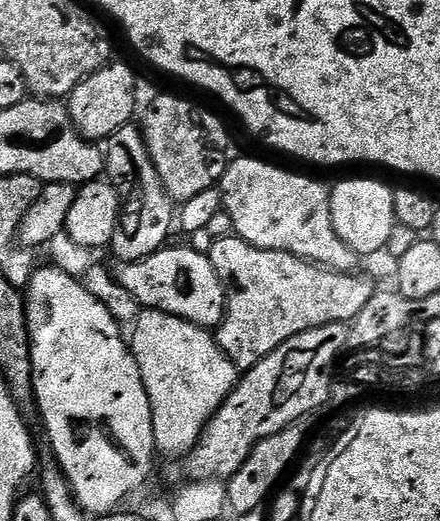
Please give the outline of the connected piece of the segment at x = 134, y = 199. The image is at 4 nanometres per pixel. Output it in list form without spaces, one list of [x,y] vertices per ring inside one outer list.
[[[131,123],[120,127],[108,139],[116,152],[122,153],[122,165],[130,176],[134,186],[130,194],[125,194],[122,207],[122,216],[118,218],[116,235],[112,235],[109,248],[119,257],[119,262],[143,261],[148,255],[157,253],[167,244],[170,237],[170,228],[176,225],[176,202],[169,191],[163,187],[160,175],[152,163],[150,153],[146,149],[146,138],[141,128]]]

